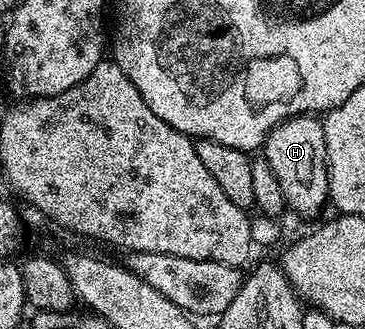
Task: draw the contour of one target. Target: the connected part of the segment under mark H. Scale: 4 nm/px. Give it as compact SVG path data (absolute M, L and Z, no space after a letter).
M299 114L296 118L287 118L269 132L262 147L262 157L274 168L274 176L278 176L278 184L282 184L282 196L287 209L301 214L304 218L312 218L325 205L329 205L328 196L328 157L326 156L326 136L324 123L319 117Z

